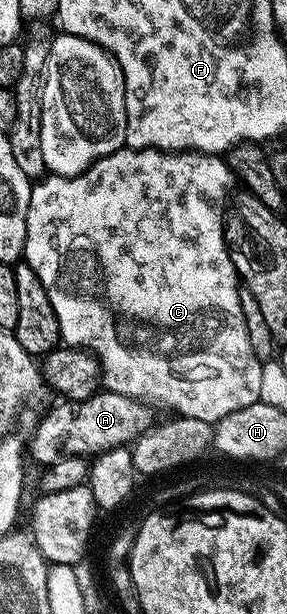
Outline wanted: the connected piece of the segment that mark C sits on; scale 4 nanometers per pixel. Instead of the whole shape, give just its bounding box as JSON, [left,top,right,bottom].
[23,149,263,425]

